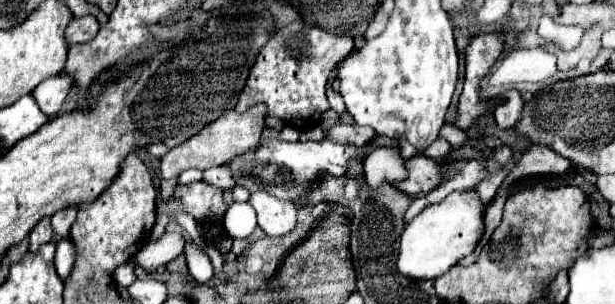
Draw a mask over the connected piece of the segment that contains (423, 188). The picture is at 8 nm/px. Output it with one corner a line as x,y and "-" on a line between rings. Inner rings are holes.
415,155
407,159
405,169
407,169
407,179
397,181
395,187
407,193
409,197
427,195
431,189
435,189
443,181
441,179
443,169
437,167
437,163
425,155

